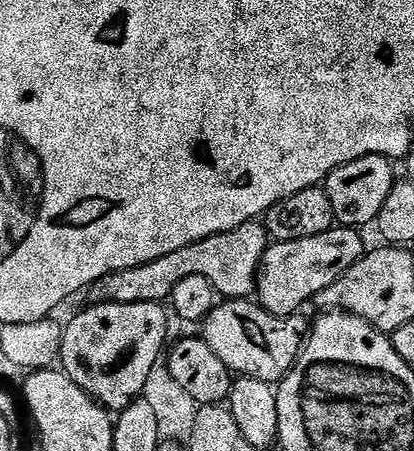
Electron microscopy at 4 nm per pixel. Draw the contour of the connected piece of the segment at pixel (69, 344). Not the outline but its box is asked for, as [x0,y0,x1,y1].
[59,302,169,411]

